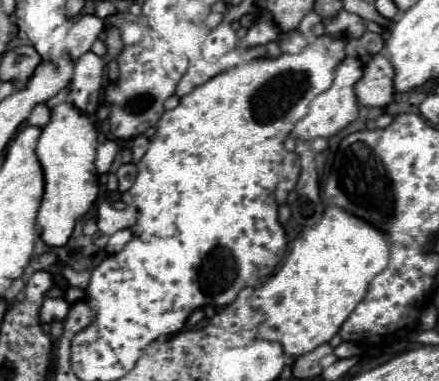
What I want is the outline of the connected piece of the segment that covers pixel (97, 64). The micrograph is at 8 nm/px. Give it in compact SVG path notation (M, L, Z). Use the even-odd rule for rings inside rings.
M92 52L80 56L74 64L74 76L70 82L70 102L86 116L94 116L100 106L100 90L104 84L104 62Z

